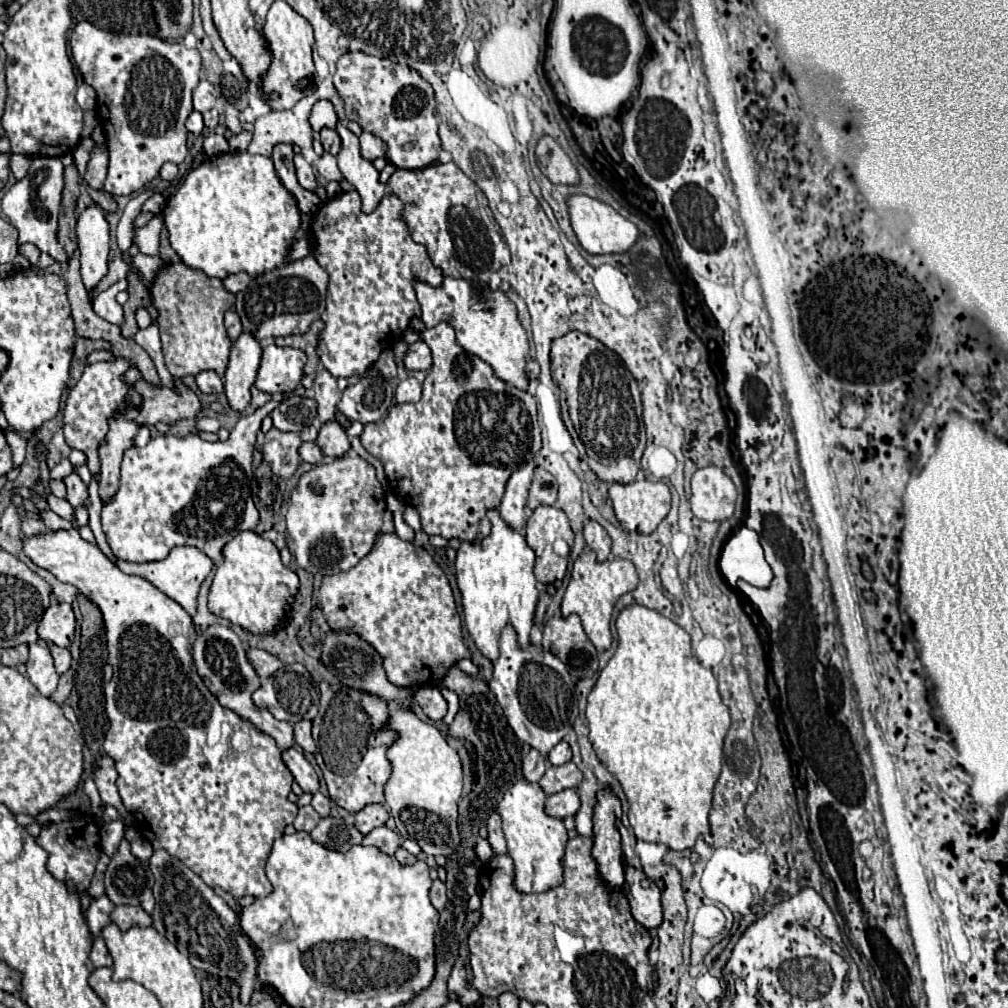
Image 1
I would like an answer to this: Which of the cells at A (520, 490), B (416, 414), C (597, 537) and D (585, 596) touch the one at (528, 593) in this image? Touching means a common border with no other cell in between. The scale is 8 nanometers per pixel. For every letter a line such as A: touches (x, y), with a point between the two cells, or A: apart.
A: touches (506, 521)
B: touches (487, 522)
C: apart
D: apart

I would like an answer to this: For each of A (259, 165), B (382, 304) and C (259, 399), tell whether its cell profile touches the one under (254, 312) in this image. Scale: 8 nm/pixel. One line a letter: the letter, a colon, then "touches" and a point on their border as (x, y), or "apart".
A: touches (270, 270)
B: touches (327, 283)
C: apart

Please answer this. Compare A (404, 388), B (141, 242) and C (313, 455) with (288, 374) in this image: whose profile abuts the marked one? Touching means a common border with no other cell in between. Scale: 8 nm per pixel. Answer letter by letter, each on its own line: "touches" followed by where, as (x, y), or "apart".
A: apart
B: apart
C: apart

